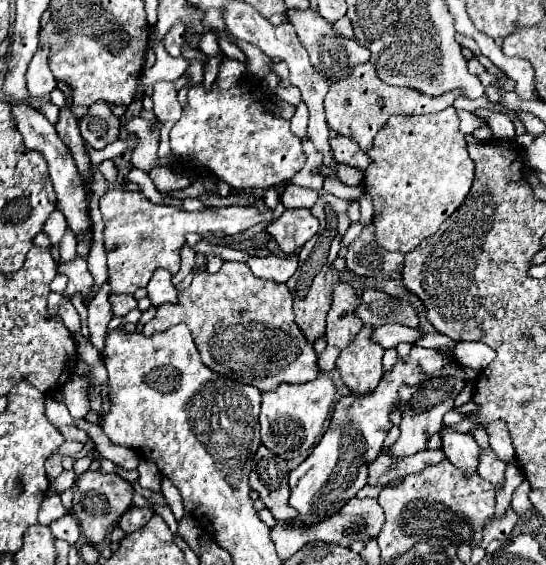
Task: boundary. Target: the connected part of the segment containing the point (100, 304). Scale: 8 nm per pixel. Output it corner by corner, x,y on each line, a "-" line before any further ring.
107,284
103,290
95,296
95,300
89,302
87,306
87,326
89,326
89,338
93,345
102,352
105,348
105,334
107,334
107,324
113,318
111,314
111,304
109,304
109,294
107,294

